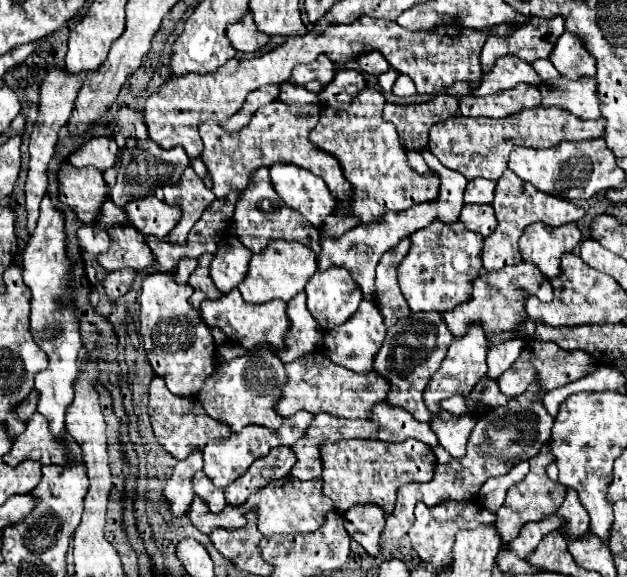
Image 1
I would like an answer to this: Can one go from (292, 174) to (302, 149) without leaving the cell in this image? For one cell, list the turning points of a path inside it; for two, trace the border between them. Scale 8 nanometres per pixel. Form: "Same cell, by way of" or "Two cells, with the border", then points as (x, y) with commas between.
Two cells, with the border (269, 168), (272, 165), (282, 163), (298, 165), (298, 167), (321, 177), (321, 180), (324, 180), (329, 190)

